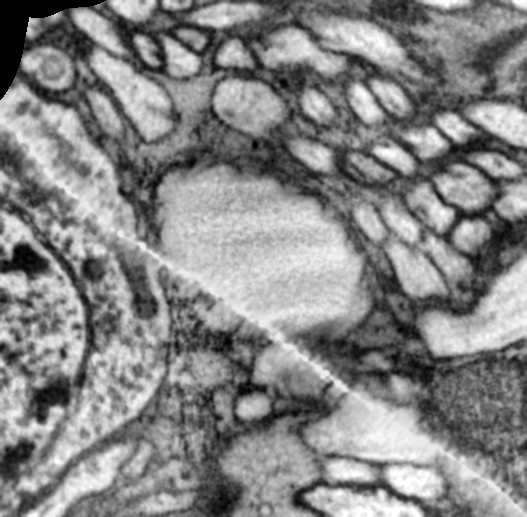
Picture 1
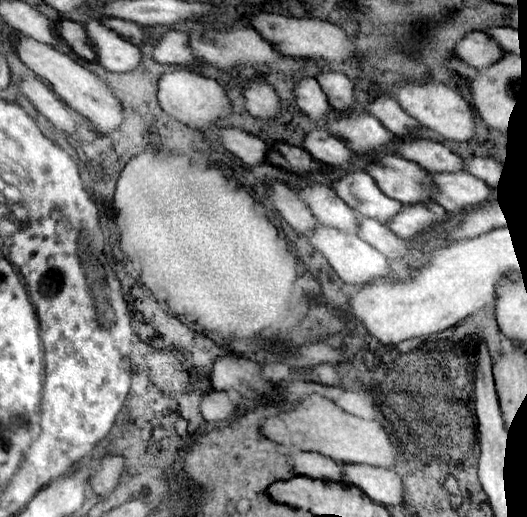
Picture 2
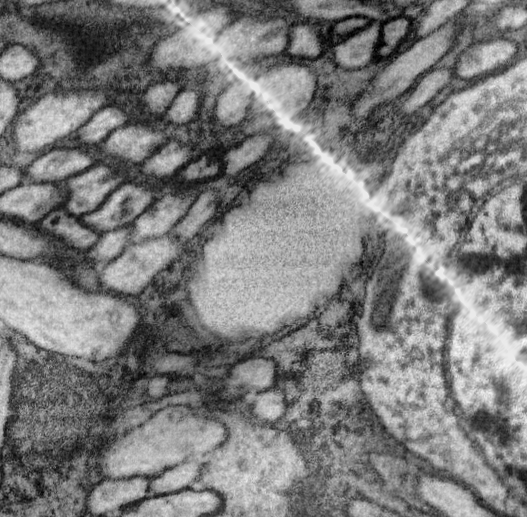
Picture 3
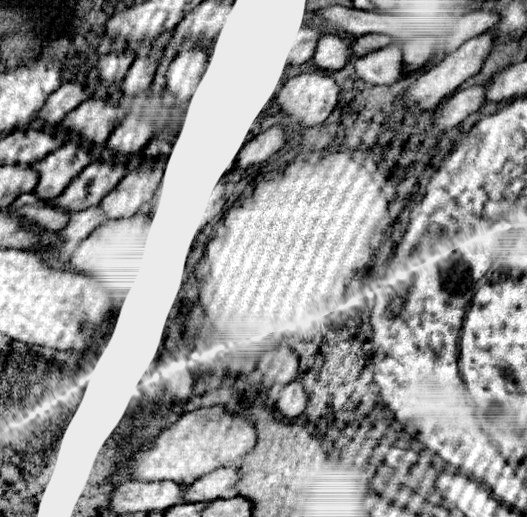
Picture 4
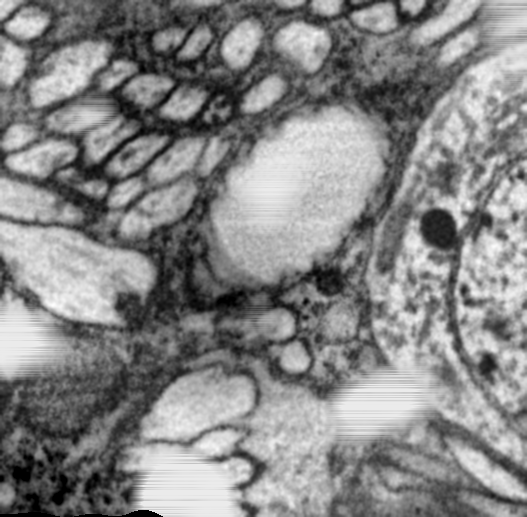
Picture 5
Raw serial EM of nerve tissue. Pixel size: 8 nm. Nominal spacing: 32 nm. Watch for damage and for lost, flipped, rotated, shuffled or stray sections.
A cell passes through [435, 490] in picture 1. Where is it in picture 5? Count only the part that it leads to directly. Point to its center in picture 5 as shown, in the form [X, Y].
[138, 459]

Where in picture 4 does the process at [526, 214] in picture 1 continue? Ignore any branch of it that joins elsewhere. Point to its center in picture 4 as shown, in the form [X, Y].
[0, 187]

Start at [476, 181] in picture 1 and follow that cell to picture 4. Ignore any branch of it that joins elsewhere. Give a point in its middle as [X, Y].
[58, 169]

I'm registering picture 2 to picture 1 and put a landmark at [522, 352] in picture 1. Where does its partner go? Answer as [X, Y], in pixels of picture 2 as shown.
[470, 329]

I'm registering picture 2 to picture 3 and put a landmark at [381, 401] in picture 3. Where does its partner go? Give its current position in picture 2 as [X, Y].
[109, 402]

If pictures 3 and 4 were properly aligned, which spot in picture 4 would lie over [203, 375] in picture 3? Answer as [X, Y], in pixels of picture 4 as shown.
[227, 372]

